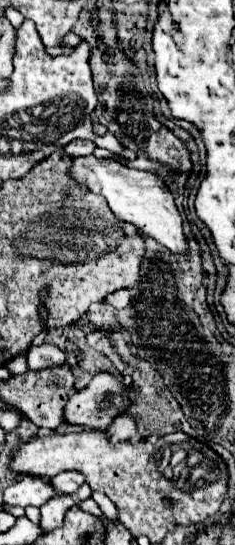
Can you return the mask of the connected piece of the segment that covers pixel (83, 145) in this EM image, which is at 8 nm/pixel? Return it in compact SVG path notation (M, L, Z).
M71 141L69 145L65 145L65 151L69 157L81 157L81 155L91 155L95 149L95 145L91 141Z

